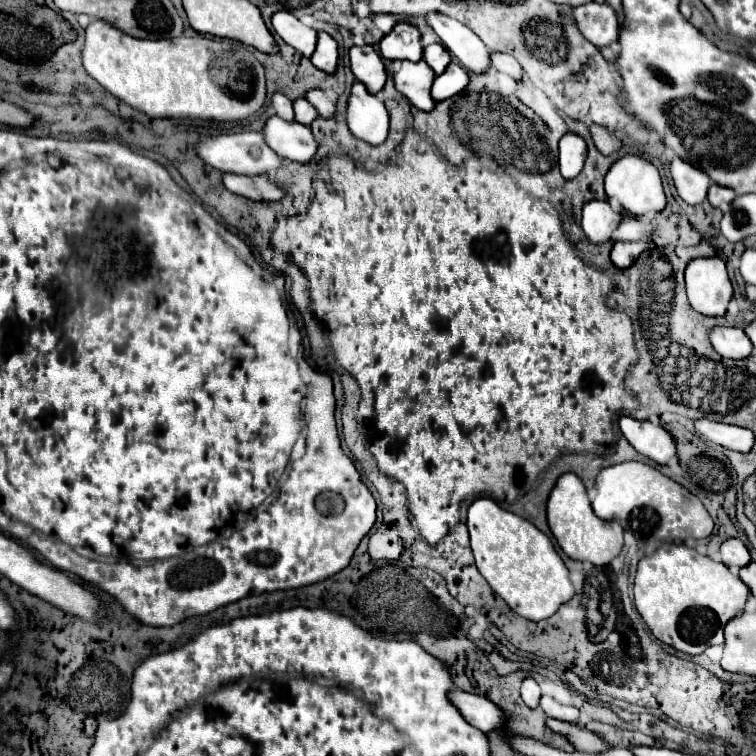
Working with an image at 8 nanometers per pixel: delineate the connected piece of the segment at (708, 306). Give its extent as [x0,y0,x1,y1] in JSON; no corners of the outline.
[686,257,732,315]

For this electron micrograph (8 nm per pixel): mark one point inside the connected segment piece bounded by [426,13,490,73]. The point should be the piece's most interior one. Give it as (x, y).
(457, 38)

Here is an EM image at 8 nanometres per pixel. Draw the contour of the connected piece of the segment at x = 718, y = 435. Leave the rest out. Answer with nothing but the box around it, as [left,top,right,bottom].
[694,419,754,453]

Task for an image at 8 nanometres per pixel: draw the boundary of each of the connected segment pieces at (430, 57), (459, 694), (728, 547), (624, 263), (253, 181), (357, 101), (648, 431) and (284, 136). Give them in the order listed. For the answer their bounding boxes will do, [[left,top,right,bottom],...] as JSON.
[[424,43,450,75],[450,689,504,733],[720,539,750,573],[610,241,654,269],[222,173,284,201],[346,81,390,145],[618,417,676,465],[264,117,318,163]]

